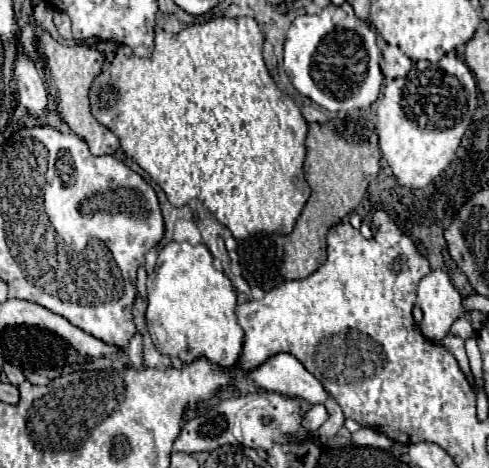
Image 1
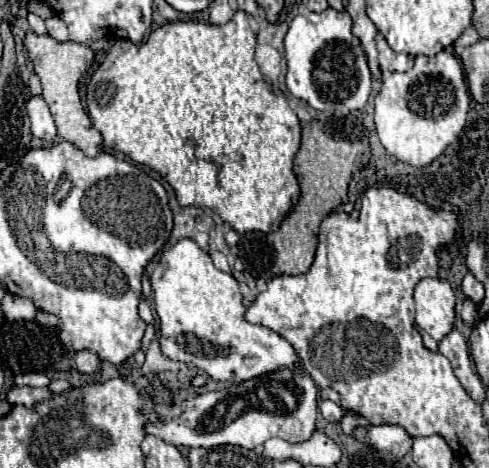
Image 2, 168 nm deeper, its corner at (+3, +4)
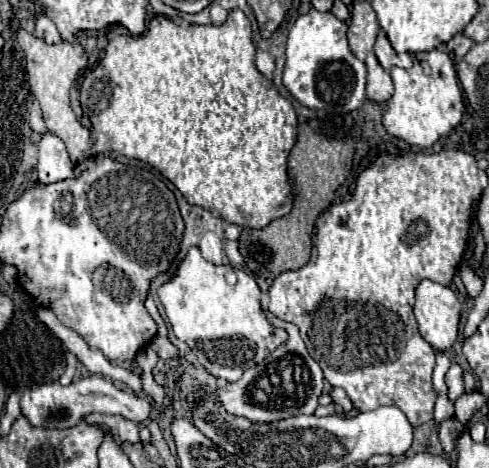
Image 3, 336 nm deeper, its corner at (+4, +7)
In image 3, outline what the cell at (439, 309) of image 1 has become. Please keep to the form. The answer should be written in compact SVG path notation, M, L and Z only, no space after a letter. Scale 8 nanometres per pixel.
M421 281L415 293L415 317L421 337L437 351L449 349L457 339L459 299L449 289L435 281Z

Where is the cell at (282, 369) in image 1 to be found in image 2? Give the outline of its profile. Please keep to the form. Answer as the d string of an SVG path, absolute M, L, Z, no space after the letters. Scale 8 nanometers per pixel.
M182 238L178 240L168 252L164 252L154 266L150 276L152 294L154 294L154 308L160 318L160 350L170 360L192 362L200 370L204 370L214 380L232 380L232 382L246 382L270 372L278 372L282 368L298 372L298 354L290 346L288 340L278 336L276 332L254 326L244 320L246 308L242 306L242 294L238 290L238 282L232 274L218 270L210 258L210 254L200 248L194 240Z

